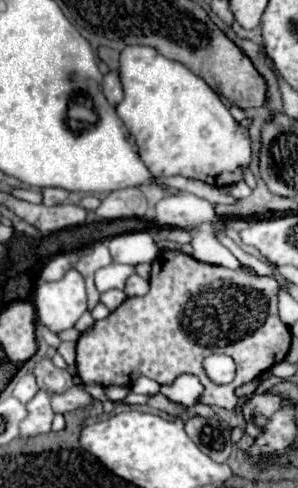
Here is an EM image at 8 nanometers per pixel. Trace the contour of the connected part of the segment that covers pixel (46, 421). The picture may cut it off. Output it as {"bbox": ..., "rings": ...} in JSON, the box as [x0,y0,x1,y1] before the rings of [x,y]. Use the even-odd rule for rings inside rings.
{"bbox":[21,390,55,436],"rings":[[[39,390],[31,398],[27,408],[29,408],[29,416],[21,422],[21,436],[35,436],[49,432],[55,416],[51,408],[51,394],[47,390]]]}

